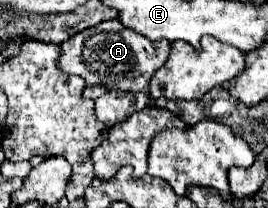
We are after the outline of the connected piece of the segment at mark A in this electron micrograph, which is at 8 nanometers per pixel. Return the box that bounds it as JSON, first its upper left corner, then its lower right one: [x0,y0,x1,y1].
[59,18,171,92]

